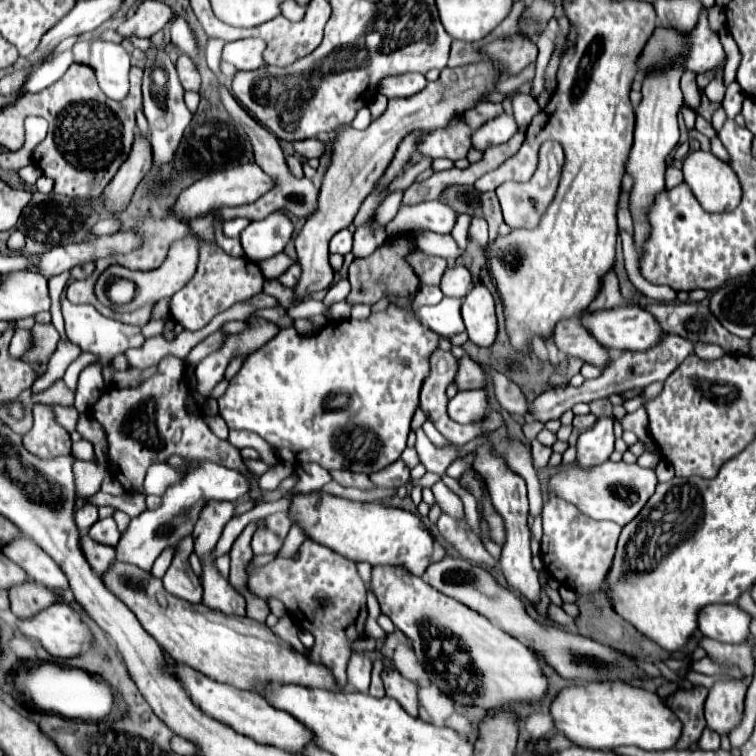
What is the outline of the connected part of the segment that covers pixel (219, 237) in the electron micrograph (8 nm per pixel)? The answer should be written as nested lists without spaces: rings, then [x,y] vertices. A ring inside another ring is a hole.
[[[216,223],[216,243],[218,243],[228,255],[236,257],[236,251],[240,251],[240,241],[238,241],[238,239],[228,239],[228,237],[224,237],[220,229],[222,229],[222,225]]]

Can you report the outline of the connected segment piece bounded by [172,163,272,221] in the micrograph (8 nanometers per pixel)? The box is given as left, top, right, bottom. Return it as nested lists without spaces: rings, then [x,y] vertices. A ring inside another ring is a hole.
[[[248,163],[244,167],[220,169],[220,171],[204,175],[202,179],[192,183],[188,189],[184,189],[172,207],[172,215],[178,221],[190,221],[192,217],[202,217],[216,207],[246,205],[246,203],[260,199],[260,195],[264,195],[264,191],[268,191],[268,187],[272,187],[272,179],[268,179],[268,175],[264,175],[264,171],[260,171],[260,167],[256,167],[256,163]]]

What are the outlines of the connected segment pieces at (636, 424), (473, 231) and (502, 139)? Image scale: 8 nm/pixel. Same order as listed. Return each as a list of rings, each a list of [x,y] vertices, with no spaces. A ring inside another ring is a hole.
[[[638,409],[638,411],[634,411],[634,413],[627,413],[624,415],[624,417],[620,419],[620,425],[622,425],[622,429],[628,429],[628,431],[636,433],[638,441],[644,443],[646,451],[656,453],[656,446],[648,430],[646,430],[648,429],[648,415],[646,415],[644,409]]]
[[[474,217],[468,229],[468,239],[476,241],[480,247],[486,247],[488,243],[488,223],[484,223],[484,219]]]
[[[496,117],[496,119],[490,119],[488,123],[484,123],[482,127],[478,127],[472,133],[472,147],[484,153],[488,147],[506,143],[516,133],[516,129],[518,127],[516,127],[514,117]]]

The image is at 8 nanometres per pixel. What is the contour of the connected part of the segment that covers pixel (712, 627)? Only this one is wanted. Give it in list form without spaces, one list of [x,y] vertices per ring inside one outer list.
[[[706,605],[698,613],[698,631],[722,643],[742,643],[750,637],[750,615],[738,605]]]

